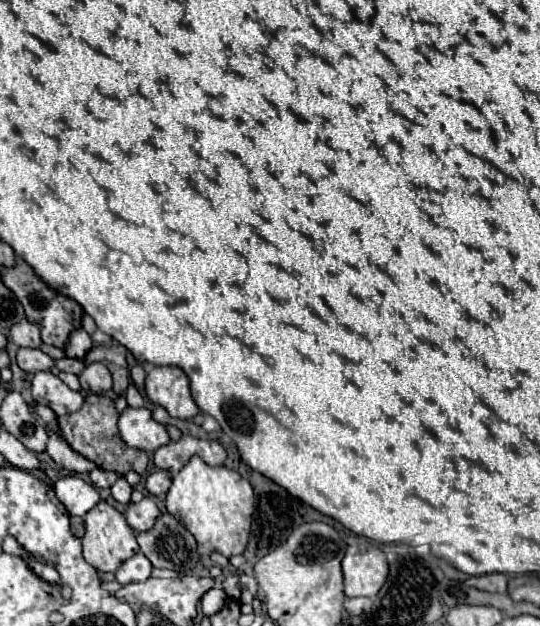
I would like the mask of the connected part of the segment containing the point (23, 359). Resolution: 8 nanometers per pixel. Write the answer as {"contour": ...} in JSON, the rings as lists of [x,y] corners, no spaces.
{"contour":[[[20,349],[18,365],[26,373],[38,373],[38,371],[50,371],[54,367],[54,361],[40,349]]]}

